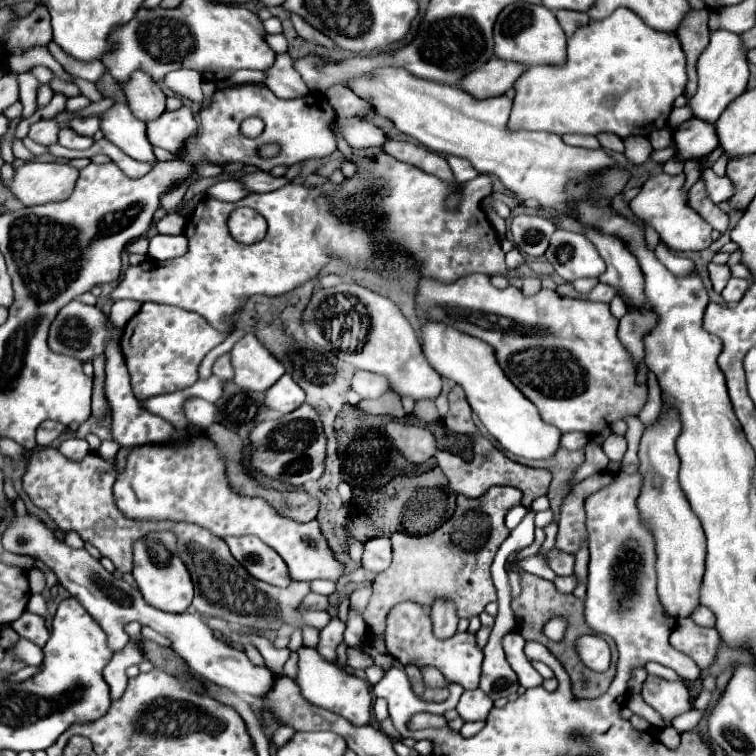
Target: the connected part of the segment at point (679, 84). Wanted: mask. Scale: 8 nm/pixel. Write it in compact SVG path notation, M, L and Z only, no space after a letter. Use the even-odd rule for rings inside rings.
M616 9L602 21L578 29L568 39L568 61L562 67L538 65L528 67L514 83L514 105L508 121L508 129L548 131L556 135L564 133L616 133L618 137L628 135L650 135L654 129L662 129L668 123L672 103L686 87L686 57L676 35L660 33L650 29L630 9Z

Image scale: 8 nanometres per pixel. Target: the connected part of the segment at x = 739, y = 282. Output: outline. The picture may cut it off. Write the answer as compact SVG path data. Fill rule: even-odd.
M730 279L728 281L728 285L724 287L724 291L722 291L722 297L724 297L724 301L727 304L736 304L742 297L744 297L744 293L748 291L748 285L750 285L750 281L748 279Z

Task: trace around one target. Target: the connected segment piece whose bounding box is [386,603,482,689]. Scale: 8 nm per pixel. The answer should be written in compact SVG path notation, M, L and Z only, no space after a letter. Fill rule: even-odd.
M400 603L388 615L386 627L386 649L392 653L402 665L416 663L418 667L432 665L438 667L450 683L458 683L464 689L476 689L480 679L482 665L482 649L476 645L476 637L470 633L456 633L454 637L440 641L432 635L430 611L422 609L416 603Z

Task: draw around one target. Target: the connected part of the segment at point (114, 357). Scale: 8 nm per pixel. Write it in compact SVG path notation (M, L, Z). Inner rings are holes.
M114 337L106 347L106 395L112 405L112 435L118 445L144 445L144 443L160 443L167 441L172 433L173 426L160 416L148 413L146 409L140 409L132 387L130 387L130 375L118 345L118 337Z

